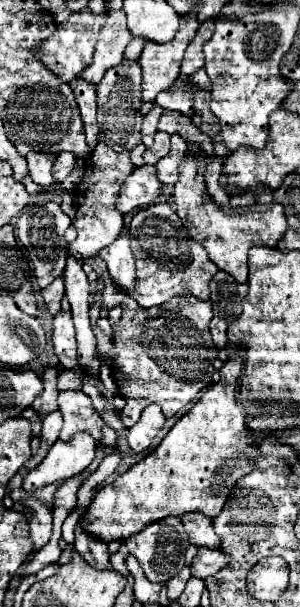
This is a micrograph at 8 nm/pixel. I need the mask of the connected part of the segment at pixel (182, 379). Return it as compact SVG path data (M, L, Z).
M193 295L173 297L169 303L153 309L139 307L131 297L123 299L123 317L113 327L115 347L111 355L115 359L111 361L111 371L119 393L127 401L121 411L125 427L133 427L141 411L153 403L159 405L167 417L173 417L211 385L213 361L217 359L217 347L209 333L211 317L211 303Z

